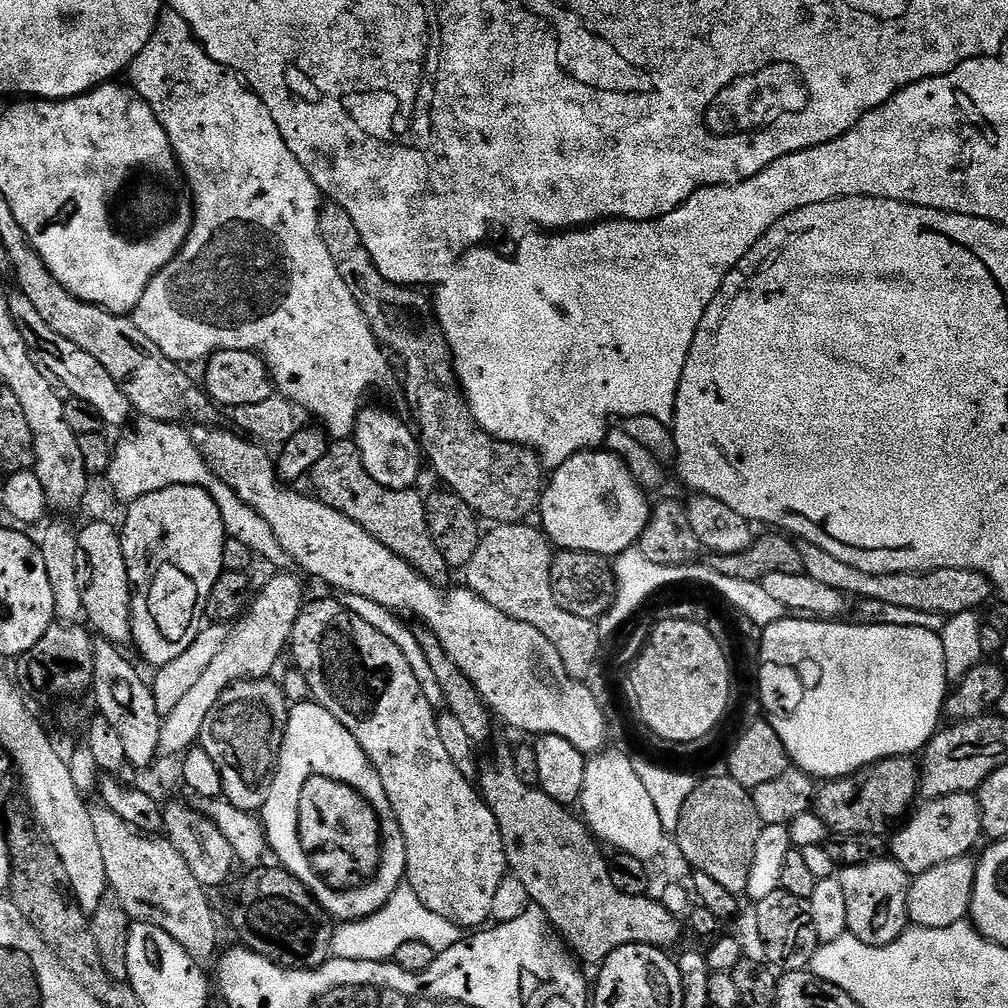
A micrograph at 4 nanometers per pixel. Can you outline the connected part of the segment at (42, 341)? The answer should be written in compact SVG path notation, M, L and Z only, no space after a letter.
M12 290L7 293L7 297L10 318L14 318L14 326L18 326L18 334L22 334L22 342L26 342L28 351L32 353L41 369L65 393L68 391L69 397L82 402L90 402L90 406L94 406L94 410L98 410L101 421L107 427L109 424L112 428L120 428L128 419L130 419L129 421L133 419L134 409L126 398L126 394L122 394L122 390L118 390L114 378L110 378L110 374L106 374L105 368L91 354L86 354L86 350L81 350L75 342L62 338L62 334L54 334L54 330L50 330L50 326L46 326L46 322L42 322L38 310L34 310L34 306L30 306L30 298L26 298L26 294Z

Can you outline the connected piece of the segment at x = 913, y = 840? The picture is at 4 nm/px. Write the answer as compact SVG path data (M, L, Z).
M971 792L950 794L949 796L938 798L937 800L921 803L919 807L907 817L903 827L891 837L890 856L891 859L896 861L898 866L902 866L902 870L908 872L909 877L915 878L926 874L926 870L934 870L934 866L942 866L942 862L950 862L959 856L969 855L969 853L973 851L971 848L974 847L979 840L982 840L980 807L978 806L975 795Z

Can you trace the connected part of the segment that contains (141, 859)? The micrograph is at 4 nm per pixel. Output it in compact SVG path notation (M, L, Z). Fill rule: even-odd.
M93 807L92 821L106 865L108 887L130 920L166 930L166 934L183 946L197 963L206 964L213 955L214 958L217 955L216 916L208 901L209 893L200 885L198 878L190 874L186 858L174 850L167 838L136 831L109 808Z

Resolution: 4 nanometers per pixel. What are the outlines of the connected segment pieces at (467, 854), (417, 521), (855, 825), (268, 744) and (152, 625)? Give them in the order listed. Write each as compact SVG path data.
M336 598L316 600L313 604L308 602L303 605L300 616L293 626L290 641L291 652L293 658L296 659L295 671L300 672L306 678L311 699L326 710L330 710L330 714L334 714L334 718L338 718L338 722L342 722L342 726L346 726L346 730L354 734L358 746L362 746L362 750L370 758L378 778L382 778L382 790L386 790L386 798L390 798L390 806L398 818L398 826L402 830L402 838L406 846L406 870L404 871L406 883L412 887L414 894L418 894L422 906L426 906L426 910L434 910L434 914L442 914L442 918L454 922L462 930L476 930L487 925L492 920L494 894L509 871L502 834L498 830L498 822L494 814L486 806L483 796L474 787L473 781L467 780L458 770L458 766L450 762L450 754L446 754L446 750L442 747L442 738L438 738L437 709L428 701L426 694L422 694L422 686L418 686L418 678L414 678L410 670L410 662L406 654L402 654L402 650L398 650L398 646L394 646L394 642L390 642L386 634L378 634L378 630L374 630L370 622L362 622L358 614L346 610L346 606L342 606Z
M351 439L329 443L326 454L317 462L310 473L311 491L316 499L326 506L346 514L354 522L358 522L386 550L390 550L406 561L414 571L440 586L445 582L444 572L449 566L438 552L427 526L424 513L425 497L411 488L404 490L387 489L379 485L366 472L362 462L362 454Z
M891 756L868 764L849 776L841 776L839 780L821 783L816 793L814 811L833 833L887 837L895 833L913 811L919 786L917 761L912 756Z
M242 679L229 685L206 716L199 747L210 754L222 774L223 799L238 810L259 813L268 797L268 786L280 762L280 747L288 725L290 705L275 679Z
M170 486L166 490L154 490L154 494L146 494L142 498L131 501L127 505L128 513L124 516L124 528L120 532L120 541L122 542L122 554L126 558L126 570L130 578L130 586L132 587L132 639L131 643L136 644L136 648L140 651L140 656L148 664L159 666L161 664L169 664L174 662L174 658L178 658L178 654L182 654L194 642L194 638L202 631L202 623L205 619L204 607L206 606L206 598L210 598L210 590L214 590L214 582L218 582L220 573L224 571L224 563L222 562L222 546L226 539L224 531L224 523L222 516L218 510L218 506L214 502L214 498L210 498L210 494L204 488L198 486Z

